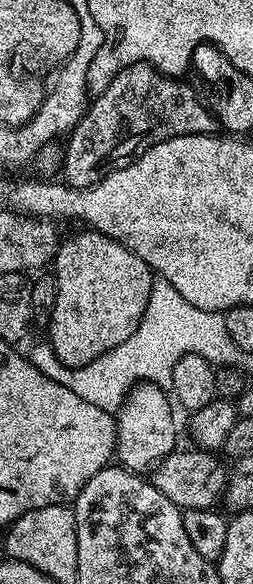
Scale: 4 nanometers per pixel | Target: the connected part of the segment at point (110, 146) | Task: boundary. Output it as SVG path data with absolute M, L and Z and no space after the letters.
M131 63L129 67L119 71L104 86L103 93L89 102L84 116L76 122L75 127L67 136L68 148L65 146L62 151L63 182L69 187L92 187L110 173L131 163L140 152L148 150L155 143L183 135L213 134L218 127L215 115L202 102L198 91L180 82L184 81L164 75L148 63Z

